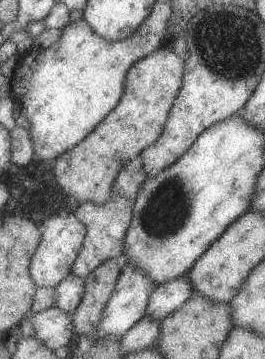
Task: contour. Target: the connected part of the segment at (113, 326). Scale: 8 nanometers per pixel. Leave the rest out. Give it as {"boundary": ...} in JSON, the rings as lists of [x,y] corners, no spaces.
{"boundary":[[[124,262],[121,269],[115,291],[103,310],[100,324],[96,327],[96,333],[89,336],[93,341],[122,336],[146,315],[149,298],[155,289],[154,281],[148,276],[147,272],[144,272],[141,268],[136,268],[133,264]]]}

